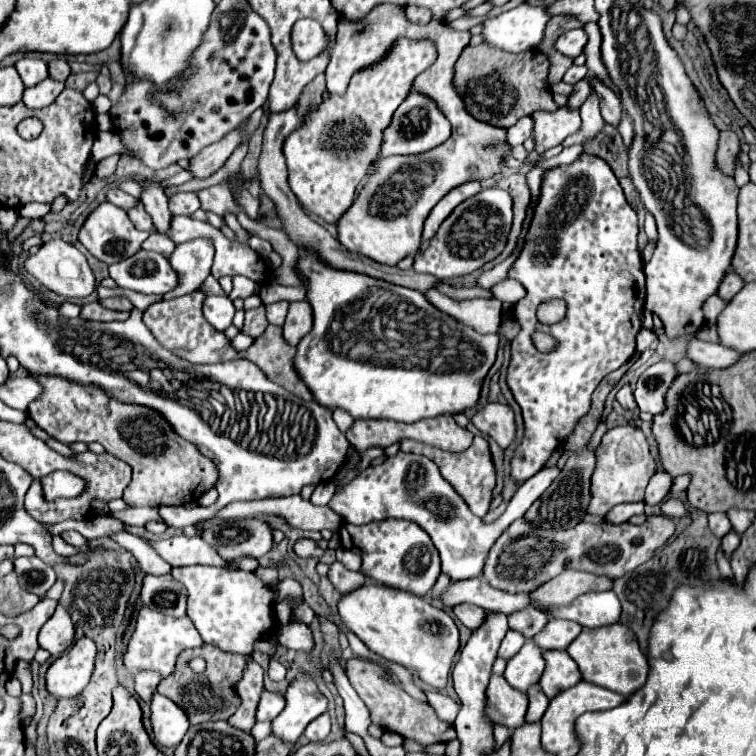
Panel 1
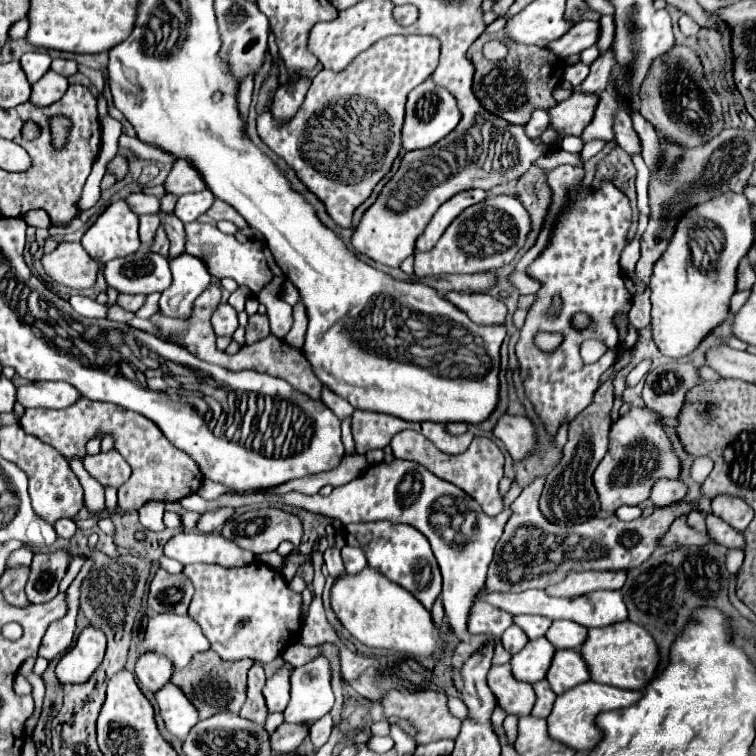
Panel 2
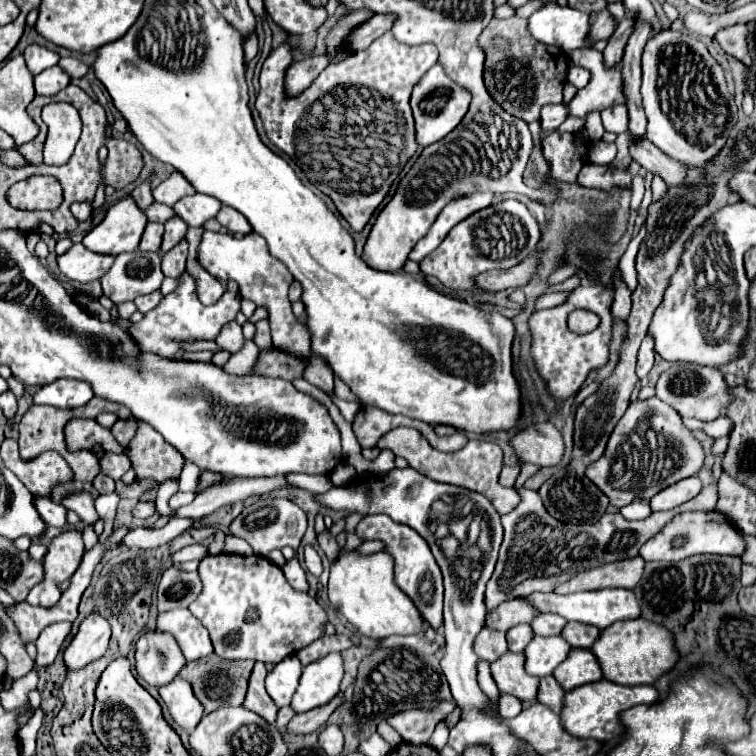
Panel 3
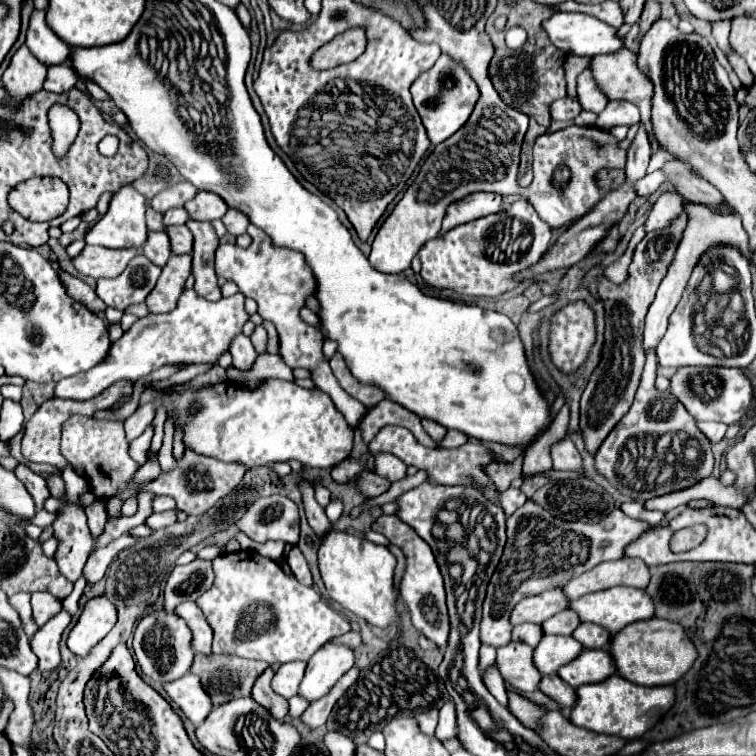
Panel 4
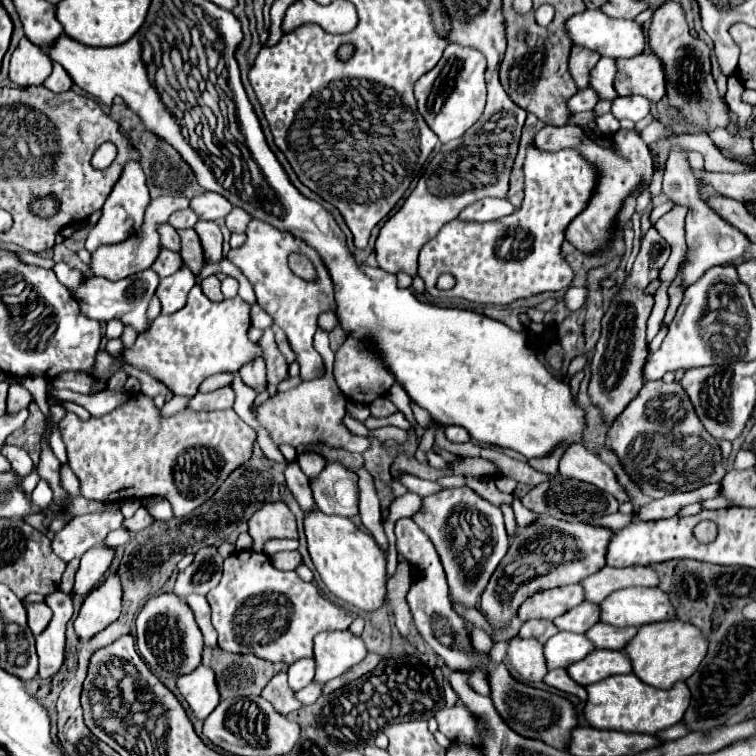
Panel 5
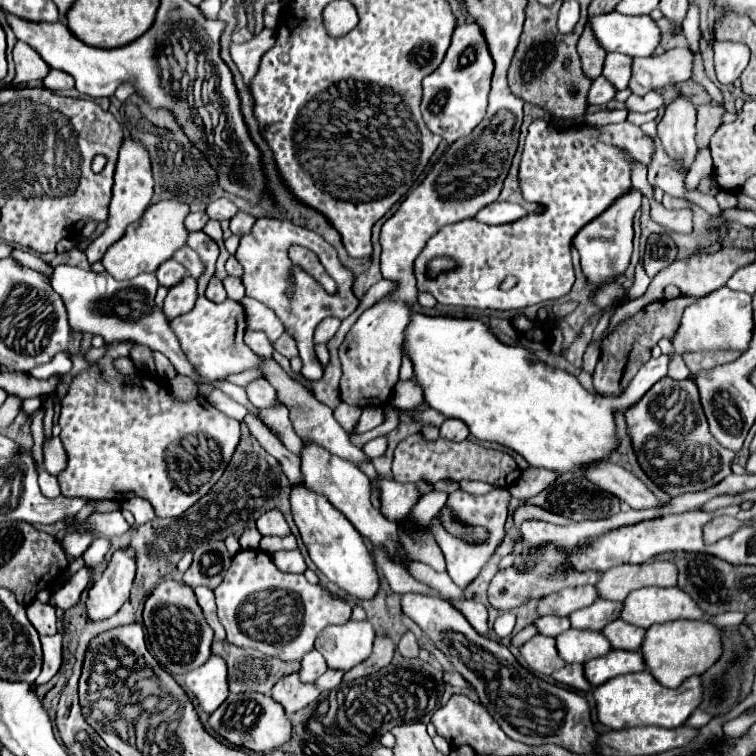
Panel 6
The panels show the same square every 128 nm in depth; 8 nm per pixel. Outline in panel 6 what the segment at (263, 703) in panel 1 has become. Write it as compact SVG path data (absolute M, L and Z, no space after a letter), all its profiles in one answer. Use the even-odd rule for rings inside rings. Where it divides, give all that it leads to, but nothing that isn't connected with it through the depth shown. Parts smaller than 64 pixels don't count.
M312 650L312 652L308 652L308 654L302 658L298 676L300 676L300 680L302 680L304 684L310 684L310 682L314 682L318 676L322 676L326 670L328 670L328 666L324 664L320 652Z

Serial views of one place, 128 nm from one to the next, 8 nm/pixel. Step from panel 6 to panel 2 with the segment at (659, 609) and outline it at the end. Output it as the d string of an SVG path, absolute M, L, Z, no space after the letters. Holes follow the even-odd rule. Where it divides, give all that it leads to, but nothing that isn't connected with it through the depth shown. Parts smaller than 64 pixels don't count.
M484 588L484 592L476 594L476 600L488 602L494 608L510 612L514 616L516 614L538 614L538 616L546 616L550 620L572 620L586 628L602 628L602 626L610 626L616 622L624 622L628 618L626 604L618 590L596 590L586 596L578 596L578 598L552 598L544 590L528 590L528 592L508 594L508 592L486 592L486 588Z

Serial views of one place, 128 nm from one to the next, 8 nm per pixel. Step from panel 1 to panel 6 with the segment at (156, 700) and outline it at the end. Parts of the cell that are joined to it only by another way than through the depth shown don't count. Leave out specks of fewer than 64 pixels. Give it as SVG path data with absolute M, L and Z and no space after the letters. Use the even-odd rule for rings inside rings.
M210 656L206 664L186 674L184 688L198 700L206 714L212 714L228 696L226 674L226 664L218 656Z

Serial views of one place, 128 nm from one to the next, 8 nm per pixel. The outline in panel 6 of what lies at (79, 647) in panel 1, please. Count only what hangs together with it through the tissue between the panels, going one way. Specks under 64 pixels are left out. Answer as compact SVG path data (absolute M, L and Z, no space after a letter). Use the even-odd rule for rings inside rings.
M132 548L114 552L108 568L102 572L102 576L94 582L94 586L88 592L86 600L88 620L100 622L114 616L120 610L120 606L130 596L134 572L136 564Z

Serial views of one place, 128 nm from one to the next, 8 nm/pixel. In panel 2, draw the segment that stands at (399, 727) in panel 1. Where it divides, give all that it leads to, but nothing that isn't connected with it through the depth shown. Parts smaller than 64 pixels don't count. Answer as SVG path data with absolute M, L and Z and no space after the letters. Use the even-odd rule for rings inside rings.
M390 692L382 698L382 708L386 716L398 716L418 730L416 742L434 742L440 738L456 738L462 720L448 712L446 696L440 692L418 692L400 694Z

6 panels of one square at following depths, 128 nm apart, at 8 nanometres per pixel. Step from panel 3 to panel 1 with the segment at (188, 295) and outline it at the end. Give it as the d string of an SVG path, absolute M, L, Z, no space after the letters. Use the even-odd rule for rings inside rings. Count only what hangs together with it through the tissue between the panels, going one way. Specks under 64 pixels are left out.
M196 238L176 246L176 250L170 256L170 262L172 268L178 272L180 280L178 288L168 292L164 298L176 298L200 290L202 282L210 274L212 258L214 258L214 244L210 238Z

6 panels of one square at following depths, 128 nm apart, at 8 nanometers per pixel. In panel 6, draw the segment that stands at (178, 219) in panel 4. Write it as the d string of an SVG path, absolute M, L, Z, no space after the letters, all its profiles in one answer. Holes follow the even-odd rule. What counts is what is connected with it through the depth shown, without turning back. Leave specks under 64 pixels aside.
M196 212L196 214L188 214L184 220L184 226L192 232L192 230L202 230L204 224L208 222L208 216L204 212Z

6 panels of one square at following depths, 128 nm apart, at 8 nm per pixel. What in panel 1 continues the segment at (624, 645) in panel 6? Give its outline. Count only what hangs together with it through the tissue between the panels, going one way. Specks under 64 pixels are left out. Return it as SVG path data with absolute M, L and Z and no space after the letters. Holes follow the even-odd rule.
M550 618L548 624L532 638L532 642L542 650L566 650L566 646L580 634L582 626L572 620Z

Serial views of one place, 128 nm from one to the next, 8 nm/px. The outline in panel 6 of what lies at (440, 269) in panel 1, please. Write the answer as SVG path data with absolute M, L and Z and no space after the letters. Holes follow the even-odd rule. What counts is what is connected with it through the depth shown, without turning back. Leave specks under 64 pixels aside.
M546 120L532 122L528 128L528 136L526 136L526 144L524 144L521 156L518 180L524 199L530 203L544 204L542 212L530 212L528 216L516 222L500 224L500 226L482 224L474 218L444 226L438 234L434 234L428 240L428 244L424 246L424 250L414 262L418 290L428 290L440 304L474 306L480 310L484 308L518 310L518 308L526 308L526 306L532 306L544 300L556 300L568 294L574 284L574 268L570 260L572 238L584 224L588 224L588 220L596 218L598 212L604 212L620 194L632 188L628 156L622 154L620 148L626 148L632 158L640 160L642 164L648 164L654 144L642 134L638 126L630 122L610 124L608 128L580 126L561 130L548 128ZM438 256L448 256L450 260L456 262L456 266L450 272L428 276L428 262ZM506 276L516 276L518 280L516 286L510 288L508 292L500 290L500 284L504 282Z

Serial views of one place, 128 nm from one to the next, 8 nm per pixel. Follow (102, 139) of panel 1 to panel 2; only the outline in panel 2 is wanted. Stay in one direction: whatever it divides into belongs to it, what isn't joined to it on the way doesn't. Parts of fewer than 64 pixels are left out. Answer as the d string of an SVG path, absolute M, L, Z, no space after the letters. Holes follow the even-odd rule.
M122 134L122 136L118 138L118 148L132 150L136 158L148 160L148 162L156 162L156 164L162 162L162 164L172 165L177 160L174 155L166 153L160 150L160 148L150 146L150 144L146 144L146 142L140 142L138 138L130 138L130 136L126 136L126 134Z

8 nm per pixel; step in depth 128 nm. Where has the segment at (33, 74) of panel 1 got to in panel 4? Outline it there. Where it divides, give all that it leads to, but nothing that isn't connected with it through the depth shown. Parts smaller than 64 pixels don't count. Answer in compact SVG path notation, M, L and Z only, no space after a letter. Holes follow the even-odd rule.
M44 12L32 14L26 46L46 66L64 64L70 54L70 46L62 44L62 40L44 24Z

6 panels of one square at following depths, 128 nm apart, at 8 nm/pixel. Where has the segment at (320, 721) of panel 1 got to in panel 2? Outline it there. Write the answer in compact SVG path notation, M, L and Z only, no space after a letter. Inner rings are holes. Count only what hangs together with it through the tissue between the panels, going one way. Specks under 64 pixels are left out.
M322 716L320 720L316 720L312 726L310 726L310 740L316 748L322 748L328 738L330 738L330 732L332 732L332 718L330 716Z

